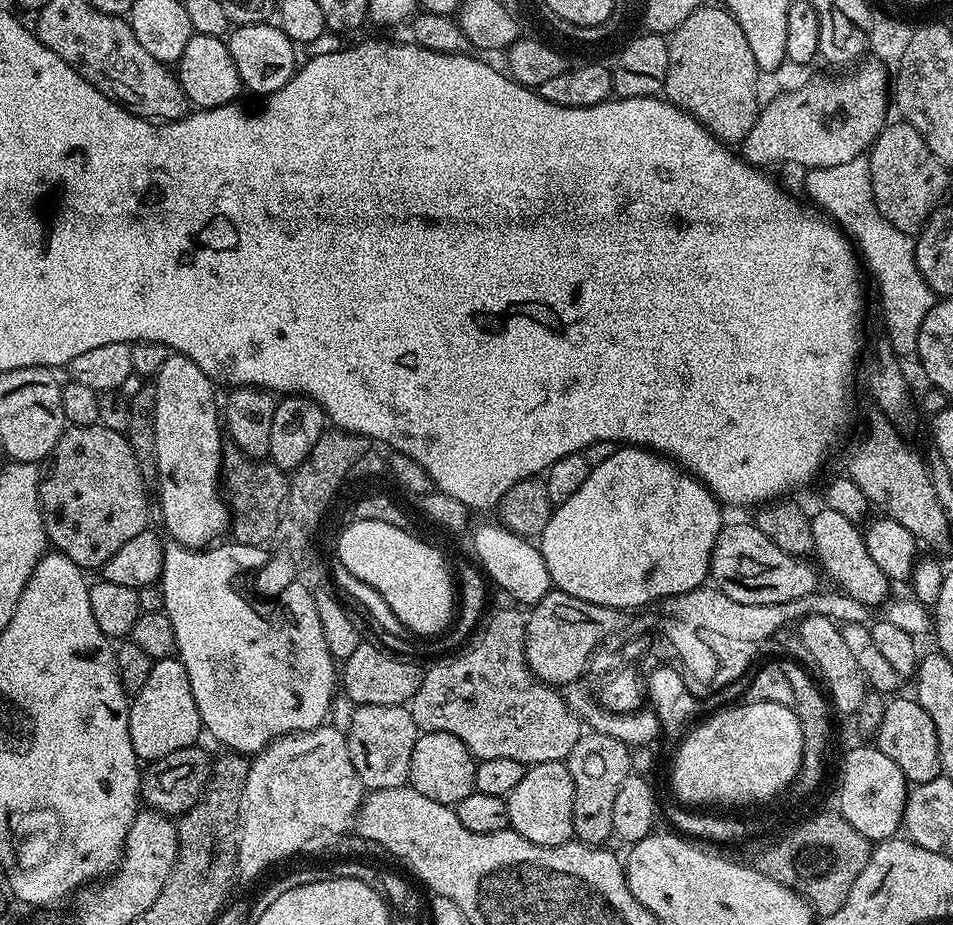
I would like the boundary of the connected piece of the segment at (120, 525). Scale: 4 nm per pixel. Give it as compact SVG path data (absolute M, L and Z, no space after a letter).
M99 422L90 426L65 427L46 461L46 467L40 478L40 513L44 515L48 543L80 569L103 569L104 563L123 544L149 527L148 496L144 493L146 481L138 470L134 450L125 433L107 429Z

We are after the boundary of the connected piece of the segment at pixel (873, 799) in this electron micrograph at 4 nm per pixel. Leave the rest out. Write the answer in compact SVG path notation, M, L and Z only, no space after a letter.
M879 746L852 748L840 768L840 815L870 842L893 839L901 831L910 782Z

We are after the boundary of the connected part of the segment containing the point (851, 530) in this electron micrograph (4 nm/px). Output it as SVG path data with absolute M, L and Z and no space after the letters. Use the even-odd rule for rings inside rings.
M821 507L819 511L811 515L811 534L814 537L814 556L820 560L825 572L836 582L845 595L858 602L862 602L869 608L879 607L889 597L888 588L890 581L882 570L875 565L874 558L866 549L861 529L848 518L836 510Z

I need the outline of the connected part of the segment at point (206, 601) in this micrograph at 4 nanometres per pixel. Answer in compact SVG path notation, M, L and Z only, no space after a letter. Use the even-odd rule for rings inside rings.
M169 539L164 545L164 565L158 583L160 589L164 591L164 611L168 613L170 622L174 622L178 658L186 666L186 674L190 674L190 690L194 690L194 702L198 706L203 731L207 735L209 732L218 743L225 744L224 748L233 753L255 754L261 752L280 736L289 736L292 732L309 732L321 727L329 719L333 699L338 692L338 664L332 659L330 650L326 650L326 638L322 638L322 622L318 622L318 610L312 592L304 584L295 582L283 591L280 605L269 609L263 606L252 608L251 604L245 603L243 595L239 593L237 582L240 572L247 572L250 569L249 545L235 542L224 543L220 542L201 550L187 548L184 544L179 544L177 540Z

